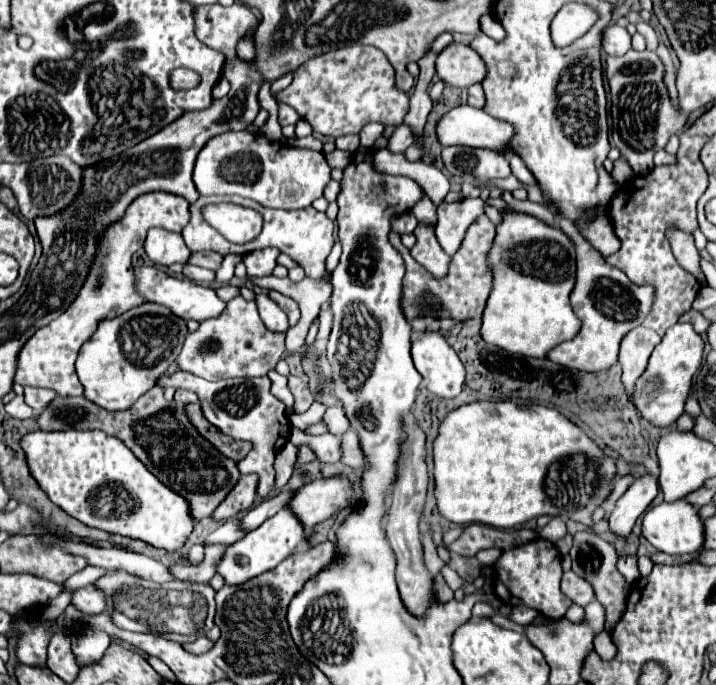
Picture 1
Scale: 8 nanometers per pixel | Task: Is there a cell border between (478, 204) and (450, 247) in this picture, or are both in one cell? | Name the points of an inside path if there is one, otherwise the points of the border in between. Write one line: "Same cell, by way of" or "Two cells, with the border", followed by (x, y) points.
Same cell, by way of (462, 223)

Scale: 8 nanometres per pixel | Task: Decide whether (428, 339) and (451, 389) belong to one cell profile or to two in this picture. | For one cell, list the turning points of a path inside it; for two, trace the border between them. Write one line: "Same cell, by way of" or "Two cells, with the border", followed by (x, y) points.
Same cell, by way of (451, 375), (456, 386)

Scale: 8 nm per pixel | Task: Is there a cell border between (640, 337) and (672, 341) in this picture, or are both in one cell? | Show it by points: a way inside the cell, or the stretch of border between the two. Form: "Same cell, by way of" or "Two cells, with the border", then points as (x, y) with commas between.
Two cells, with the border (633, 402), (633, 392), (636, 383), (644, 374), (653, 350), (660, 344), (661, 336)

